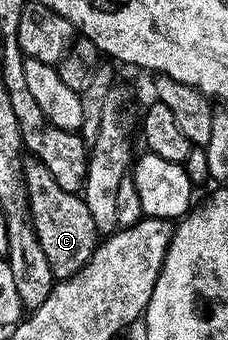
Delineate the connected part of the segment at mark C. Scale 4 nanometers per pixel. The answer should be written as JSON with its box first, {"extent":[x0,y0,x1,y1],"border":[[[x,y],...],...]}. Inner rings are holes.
{"extent":[23,162,100,280],"border":[[[27,162],[23,179],[27,185],[30,220],[40,241],[40,249],[44,249],[44,257],[48,257],[55,280],[72,277],[90,260],[100,242],[100,232],[92,213],[88,213],[86,200],[81,194],[60,189],[43,163]]]}

